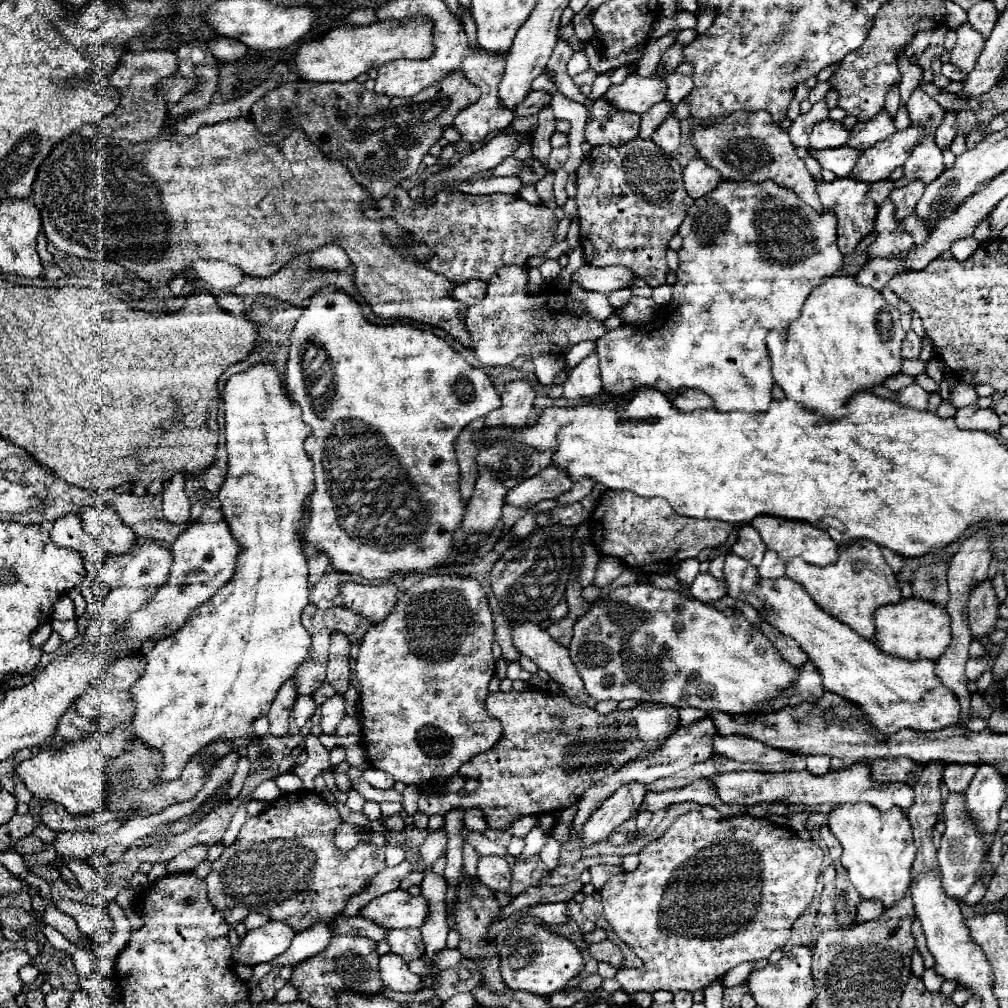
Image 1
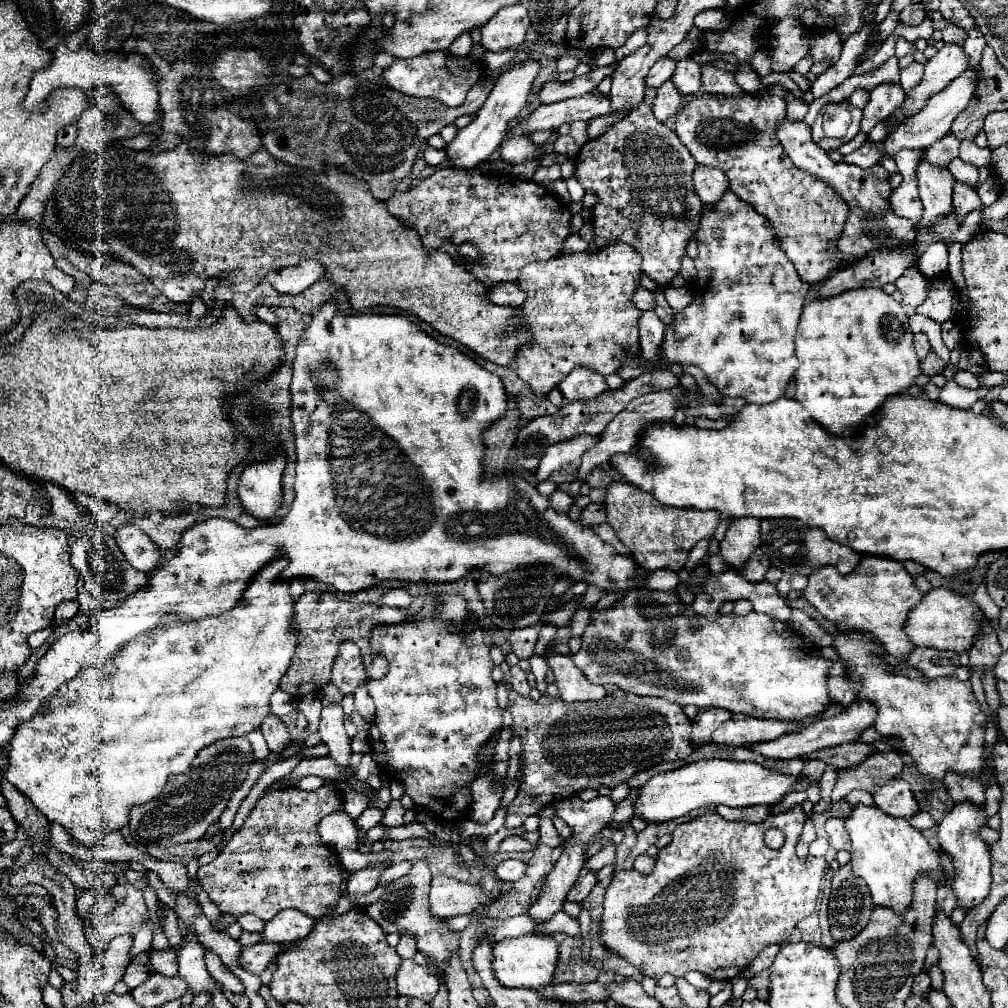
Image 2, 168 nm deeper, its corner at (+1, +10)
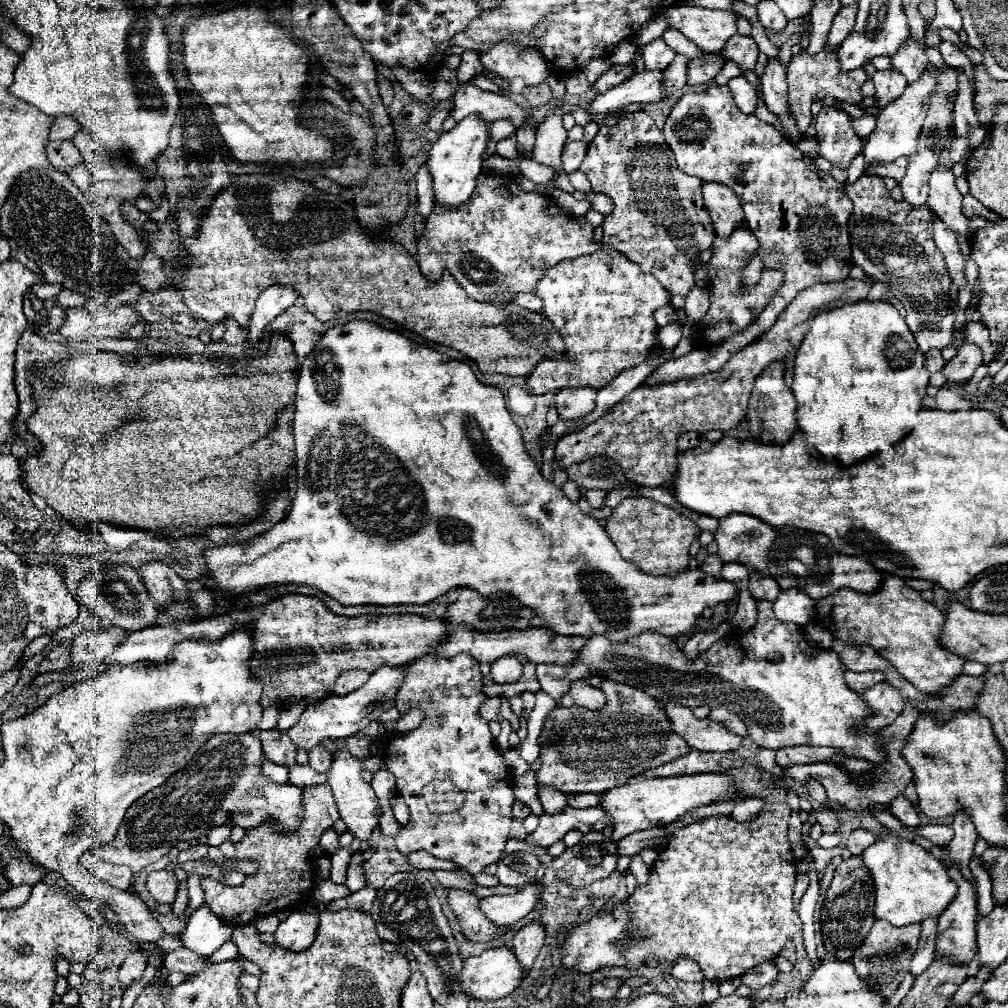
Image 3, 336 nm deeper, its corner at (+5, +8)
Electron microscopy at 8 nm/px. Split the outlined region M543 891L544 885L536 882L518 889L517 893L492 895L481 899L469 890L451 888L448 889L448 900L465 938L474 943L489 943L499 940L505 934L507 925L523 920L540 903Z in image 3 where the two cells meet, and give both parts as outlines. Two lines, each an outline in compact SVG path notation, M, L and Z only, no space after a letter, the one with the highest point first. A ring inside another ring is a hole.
M534 883L510 895L492 895L480 901L481 911L489 920L500 925L510 925L523 920L541 901L544 885Z
M448 889L449 906L459 921L461 932L465 938L474 943L495 942L505 934L507 925L495 924L481 911L479 896L471 891Z

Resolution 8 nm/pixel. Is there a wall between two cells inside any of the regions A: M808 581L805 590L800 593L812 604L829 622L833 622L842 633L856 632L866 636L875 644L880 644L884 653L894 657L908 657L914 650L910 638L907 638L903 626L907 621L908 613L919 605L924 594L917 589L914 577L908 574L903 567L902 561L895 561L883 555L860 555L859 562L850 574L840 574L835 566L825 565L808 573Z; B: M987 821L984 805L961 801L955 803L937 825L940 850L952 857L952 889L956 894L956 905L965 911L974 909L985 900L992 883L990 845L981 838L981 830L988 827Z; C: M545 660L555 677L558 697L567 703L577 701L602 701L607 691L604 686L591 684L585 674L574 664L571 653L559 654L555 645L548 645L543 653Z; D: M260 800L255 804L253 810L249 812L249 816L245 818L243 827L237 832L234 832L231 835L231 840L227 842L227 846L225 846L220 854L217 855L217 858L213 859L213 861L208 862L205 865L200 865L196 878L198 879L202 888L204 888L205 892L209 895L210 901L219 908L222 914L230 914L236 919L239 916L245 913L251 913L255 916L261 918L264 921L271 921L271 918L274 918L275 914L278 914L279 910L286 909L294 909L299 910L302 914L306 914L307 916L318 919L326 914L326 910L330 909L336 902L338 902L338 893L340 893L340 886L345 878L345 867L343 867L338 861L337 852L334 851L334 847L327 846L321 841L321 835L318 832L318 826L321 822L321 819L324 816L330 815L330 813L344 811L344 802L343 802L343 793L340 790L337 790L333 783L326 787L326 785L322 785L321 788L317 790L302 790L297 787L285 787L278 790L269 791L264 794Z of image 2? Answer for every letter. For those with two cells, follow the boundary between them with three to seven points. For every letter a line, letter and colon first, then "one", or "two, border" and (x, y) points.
A: one
B: one
C: one
D: one

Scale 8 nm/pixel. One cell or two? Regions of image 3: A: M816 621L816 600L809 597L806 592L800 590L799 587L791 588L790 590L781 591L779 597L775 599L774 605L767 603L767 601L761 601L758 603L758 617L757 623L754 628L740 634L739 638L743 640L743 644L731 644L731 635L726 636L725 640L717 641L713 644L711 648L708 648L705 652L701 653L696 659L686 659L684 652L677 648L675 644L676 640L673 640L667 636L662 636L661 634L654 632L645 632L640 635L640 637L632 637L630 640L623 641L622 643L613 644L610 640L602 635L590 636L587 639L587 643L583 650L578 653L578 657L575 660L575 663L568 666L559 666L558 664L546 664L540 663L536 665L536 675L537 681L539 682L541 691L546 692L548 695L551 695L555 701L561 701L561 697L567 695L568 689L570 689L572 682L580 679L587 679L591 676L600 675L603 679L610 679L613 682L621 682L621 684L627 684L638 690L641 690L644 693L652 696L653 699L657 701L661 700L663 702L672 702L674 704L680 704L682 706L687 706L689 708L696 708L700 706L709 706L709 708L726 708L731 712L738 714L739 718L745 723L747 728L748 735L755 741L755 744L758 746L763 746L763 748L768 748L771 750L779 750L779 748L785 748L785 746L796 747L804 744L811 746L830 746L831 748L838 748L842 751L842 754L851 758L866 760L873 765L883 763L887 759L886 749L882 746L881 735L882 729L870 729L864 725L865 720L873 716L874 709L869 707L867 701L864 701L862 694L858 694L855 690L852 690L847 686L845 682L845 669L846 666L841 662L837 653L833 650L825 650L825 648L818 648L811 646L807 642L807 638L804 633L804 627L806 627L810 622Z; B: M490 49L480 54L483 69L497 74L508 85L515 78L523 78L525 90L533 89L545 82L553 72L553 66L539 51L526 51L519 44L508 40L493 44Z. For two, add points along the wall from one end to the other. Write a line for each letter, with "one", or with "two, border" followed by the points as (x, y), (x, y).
A: two, border (772, 605), (771, 608), (779, 619), (783, 622), (794, 623), (803, 629)
B: one

